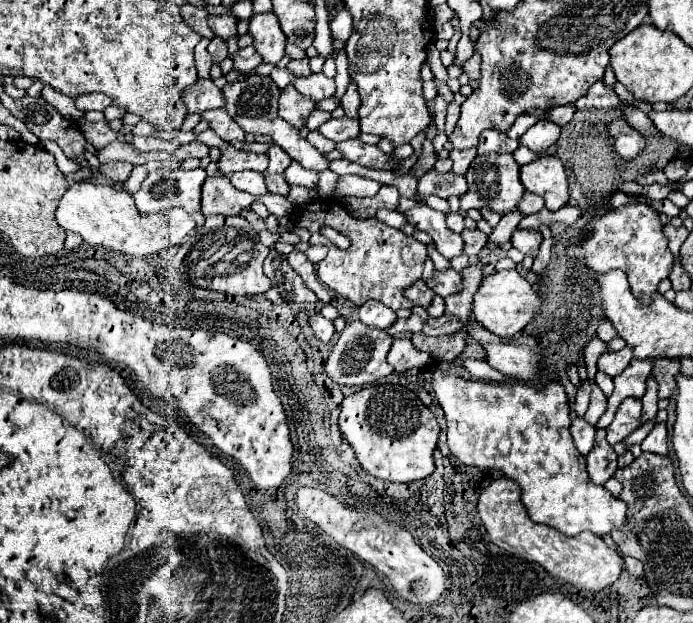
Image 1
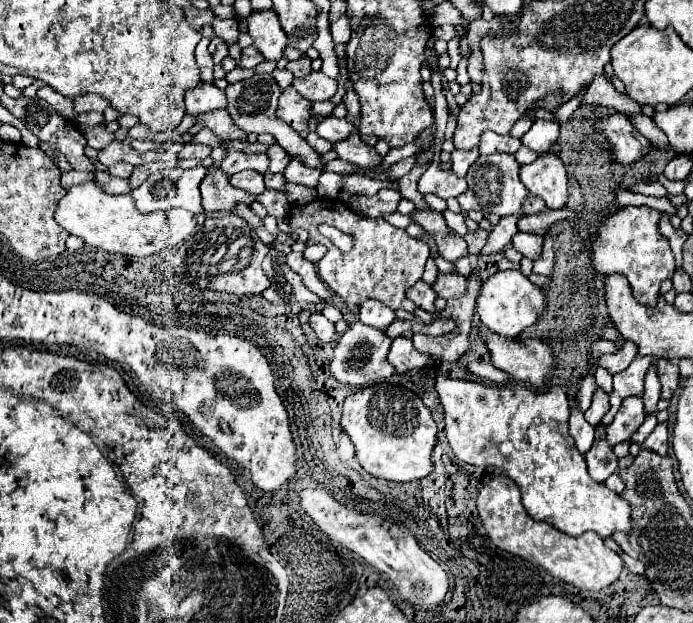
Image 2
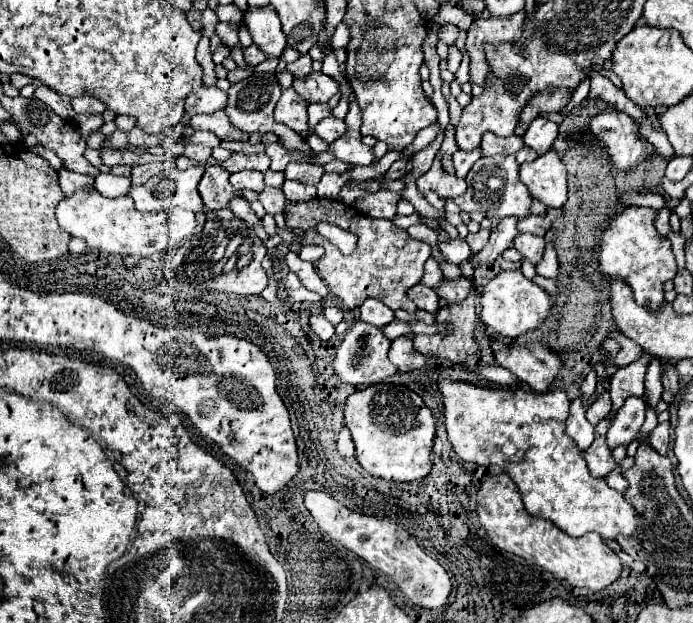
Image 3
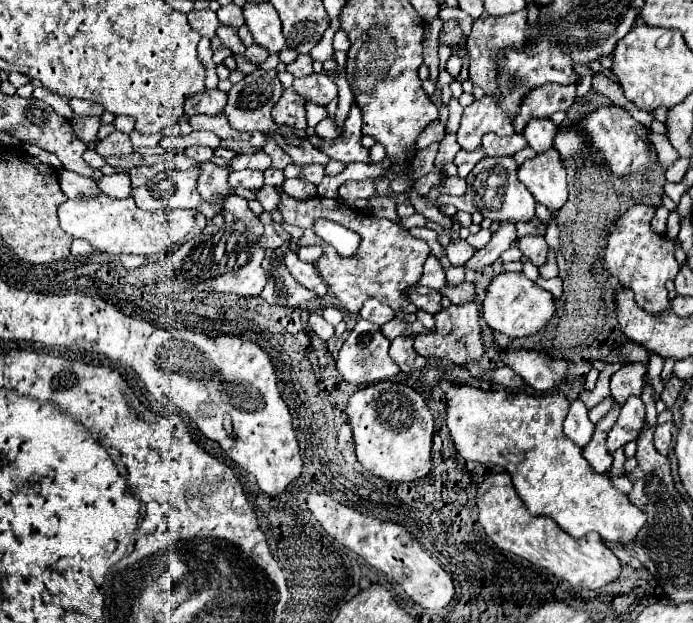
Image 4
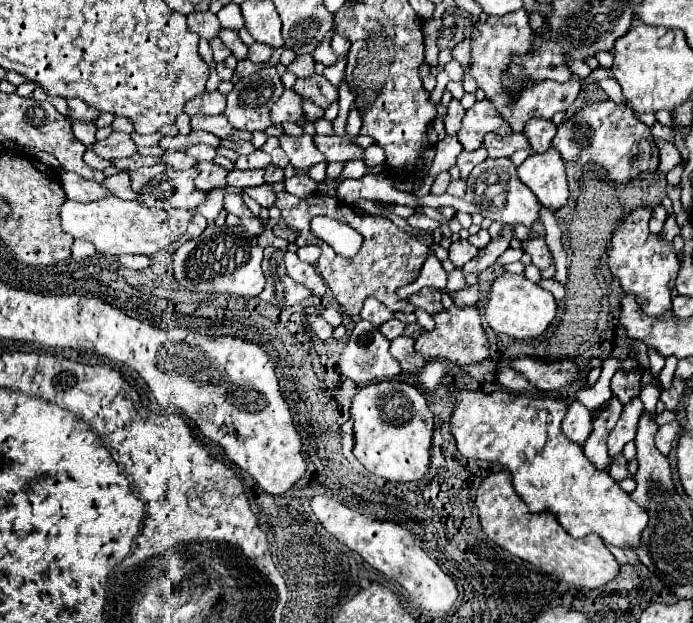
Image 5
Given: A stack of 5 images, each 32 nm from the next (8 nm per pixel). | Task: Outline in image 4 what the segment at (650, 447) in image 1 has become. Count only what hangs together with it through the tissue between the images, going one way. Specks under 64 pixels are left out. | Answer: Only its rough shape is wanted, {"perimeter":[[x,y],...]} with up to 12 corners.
{"perimeter":[[676,424],[656,426],[654,446],[660,454],[668,454]]}

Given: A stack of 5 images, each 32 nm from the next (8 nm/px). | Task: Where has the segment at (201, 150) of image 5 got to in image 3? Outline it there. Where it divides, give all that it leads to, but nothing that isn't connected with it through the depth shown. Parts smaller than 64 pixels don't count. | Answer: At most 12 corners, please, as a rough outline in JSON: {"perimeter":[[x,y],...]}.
{"perimeter":[[186,146],[184,156],[208,162],[212,148]]}

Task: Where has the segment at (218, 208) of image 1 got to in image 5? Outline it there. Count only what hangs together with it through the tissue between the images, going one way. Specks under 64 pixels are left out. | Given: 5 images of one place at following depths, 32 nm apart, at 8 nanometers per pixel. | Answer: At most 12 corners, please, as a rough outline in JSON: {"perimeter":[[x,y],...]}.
{"perimeter":[[196,162],[198,190],[226,186],[228,170],[214,162]]}

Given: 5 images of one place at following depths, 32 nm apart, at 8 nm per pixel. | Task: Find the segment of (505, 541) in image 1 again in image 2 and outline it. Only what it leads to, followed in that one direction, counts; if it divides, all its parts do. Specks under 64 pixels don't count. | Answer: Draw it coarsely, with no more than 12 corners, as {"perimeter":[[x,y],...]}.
{"perimeter":[[494,476],[478,514],[498,548],[576,588],[618,580],[598,534],[572,538],[530,518],[516,484]]}

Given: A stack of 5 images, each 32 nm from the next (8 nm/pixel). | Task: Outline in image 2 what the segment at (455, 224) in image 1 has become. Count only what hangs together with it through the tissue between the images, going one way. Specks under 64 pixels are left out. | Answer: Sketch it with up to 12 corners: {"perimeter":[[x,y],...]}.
{"perimeter":[[444,210],[446,224],[460,236],[466,236],[468,228],[462,214]]}

